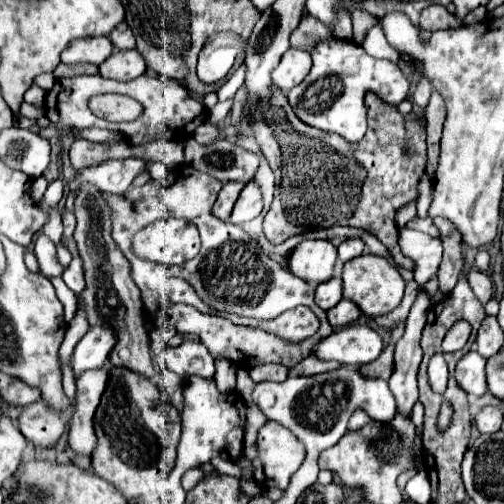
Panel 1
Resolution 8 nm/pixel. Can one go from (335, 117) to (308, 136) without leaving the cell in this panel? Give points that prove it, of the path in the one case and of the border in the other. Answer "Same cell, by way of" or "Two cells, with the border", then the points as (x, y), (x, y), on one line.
Two cells, with the border (294, 113), (306, 125), (321, 129), (323, 132), (338, 134), (349, 142)

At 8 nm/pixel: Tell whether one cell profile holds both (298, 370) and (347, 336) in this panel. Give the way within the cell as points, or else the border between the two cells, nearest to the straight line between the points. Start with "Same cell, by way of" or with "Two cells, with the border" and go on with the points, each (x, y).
Two cells, with the border (309, 356), (318, 358), (320, 361), (323, 362), (337, 361), (339, 364), (341, 364), (341, 366)

